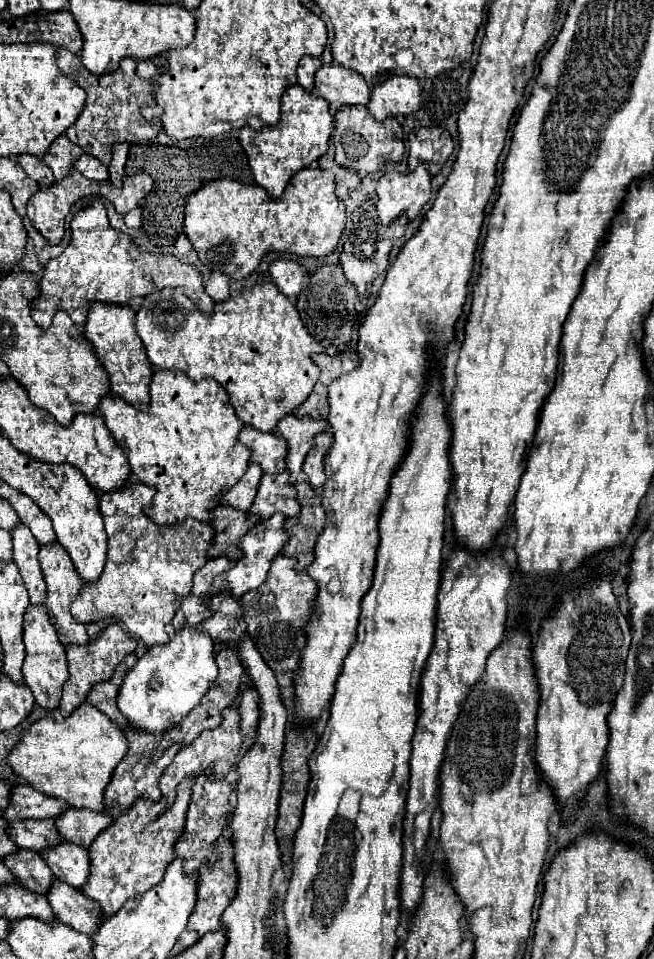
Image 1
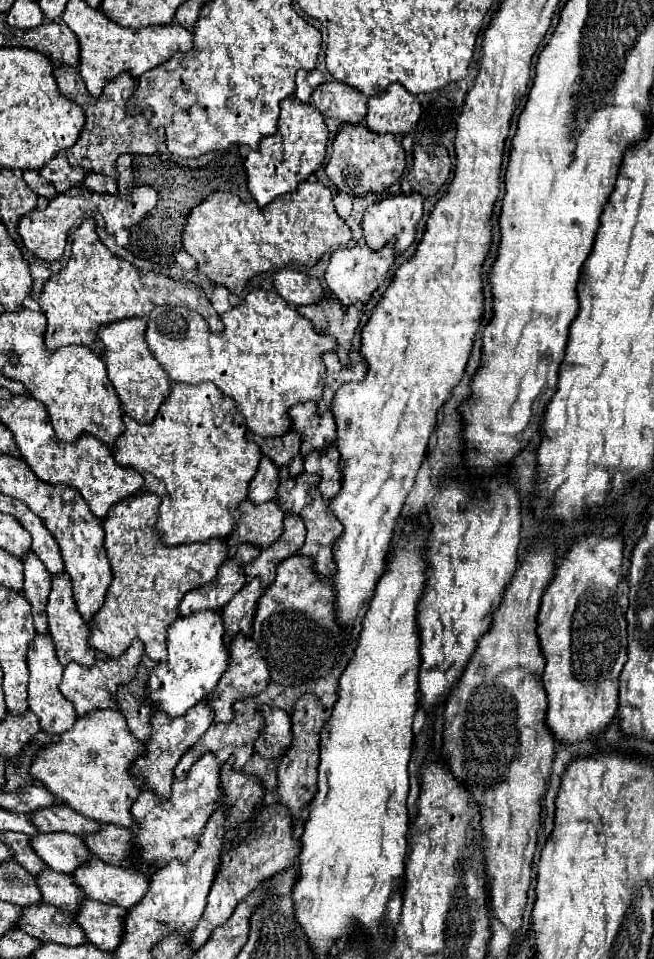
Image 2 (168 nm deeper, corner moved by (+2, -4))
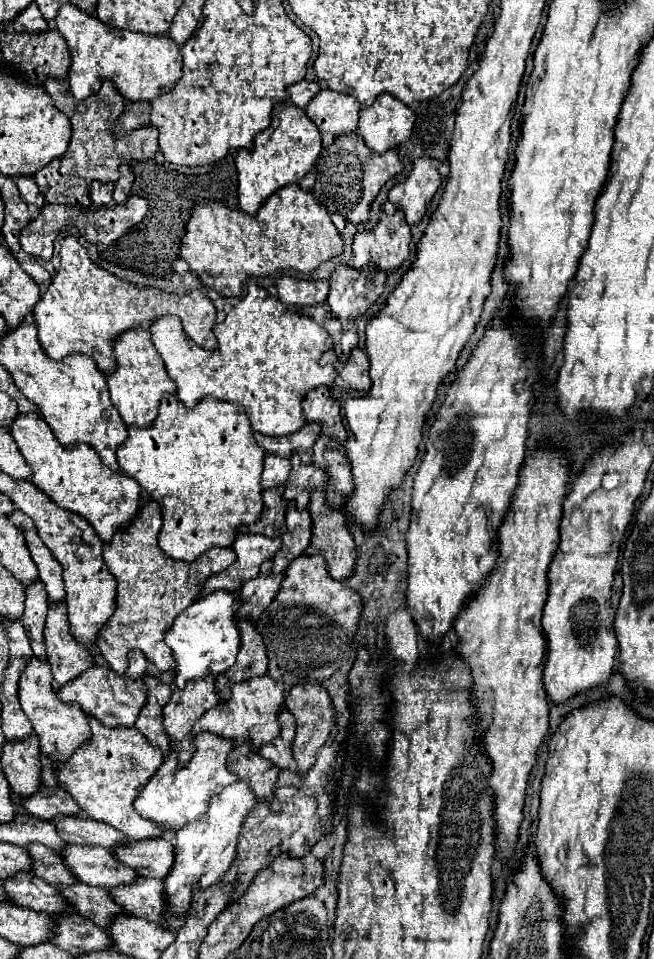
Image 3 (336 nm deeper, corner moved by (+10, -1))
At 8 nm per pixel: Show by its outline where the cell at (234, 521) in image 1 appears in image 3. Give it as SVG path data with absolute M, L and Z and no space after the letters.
M284 486L264 490L264 510L262 520L256 526L242 528L242 532L262 532L264 536L282 536L284 534L284 516L288 502L284 500Z

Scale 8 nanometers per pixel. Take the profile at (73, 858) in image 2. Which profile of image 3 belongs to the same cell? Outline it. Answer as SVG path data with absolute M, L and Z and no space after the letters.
M68 844L60 856L66 866L74 872L74 876L92 886L114 888L116 884L128 884L128 880L136 880L136 870L120 864L116 856L108 848L88 848L78 844Z

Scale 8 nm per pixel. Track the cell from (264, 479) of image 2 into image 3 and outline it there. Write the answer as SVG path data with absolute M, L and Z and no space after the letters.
M268 454L264 460L264 472L262 472L262 488L274 488L282 486L288 478L292 464L288 458L280 458L274 454Z

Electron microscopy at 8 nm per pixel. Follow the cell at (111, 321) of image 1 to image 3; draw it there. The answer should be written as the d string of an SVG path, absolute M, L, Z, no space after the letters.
M132 328L130 332L124 332L116 340L114 346L116 346L114 352L116 352L118 368L114 374L108 374L108 378L106 378L108 390L110 390L110 400L112 400L114 408L120 412L126 426L148 428L158 414L162 394L164 392L176 394L176 384L168 376L164 362L160 360L160 354L156 352L156 348L152 344L152 336L146 328Z

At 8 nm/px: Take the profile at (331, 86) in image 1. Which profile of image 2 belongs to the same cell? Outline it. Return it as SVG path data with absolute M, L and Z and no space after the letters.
M328 81L316 87L312 103L324 117L334 117L344 123L360 123L366 115L366 95L340 81Z

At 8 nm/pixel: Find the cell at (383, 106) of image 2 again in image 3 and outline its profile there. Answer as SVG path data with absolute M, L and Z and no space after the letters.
M380 94L372 106L360 110L358 134L376 154L404 144L412 136L412 128L414 112L390 94Z

